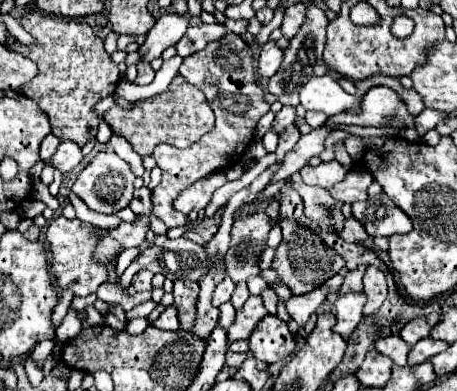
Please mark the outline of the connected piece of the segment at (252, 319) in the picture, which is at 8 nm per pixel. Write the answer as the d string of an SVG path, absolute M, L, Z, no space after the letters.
M249 297L247 303L243 305L243 309L237 311L237 319L235 323L227 329L227 335L229 335L229 341L239 341L239 339L247 339L255 325L265 317L269 315L265 305L263 305L263 299L261 297Z

